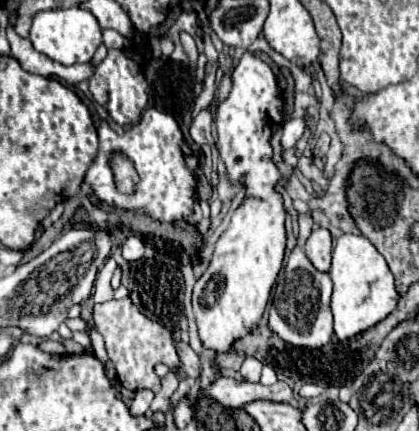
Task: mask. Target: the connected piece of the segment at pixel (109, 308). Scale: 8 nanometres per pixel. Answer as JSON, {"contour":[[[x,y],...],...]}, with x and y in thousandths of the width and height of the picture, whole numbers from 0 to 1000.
{"contour":[[[310,691],[291,696],[258,696],[248,705],[224,710],[224,756],[248,780],[258,831],[277,849],[282,882],[305,905],[339,905],[358,900],[363,910],[382,905],[382,877],[368,868],[372,845],[396,845],[401,854],[425,854],[430,877],[444,877],[444,863],[434,854],[434,835],[420,821],[411,770],[396,766],[387,752],[348,738],[329,724],[329,715],[310,701]]]}

